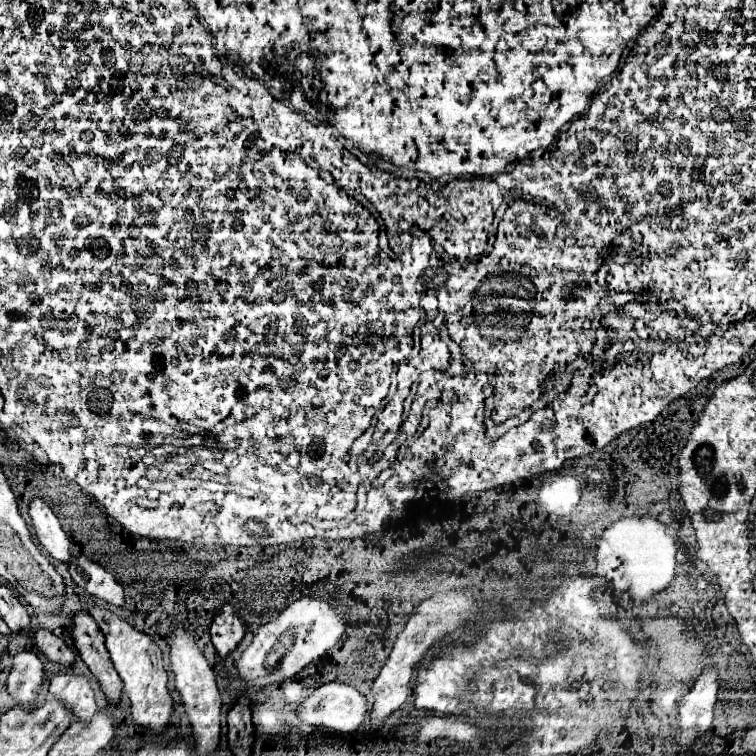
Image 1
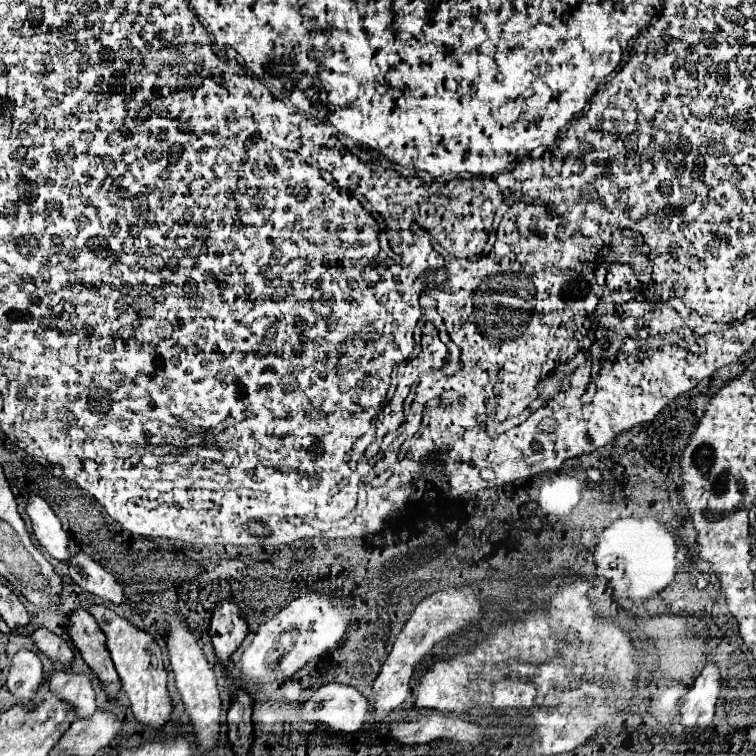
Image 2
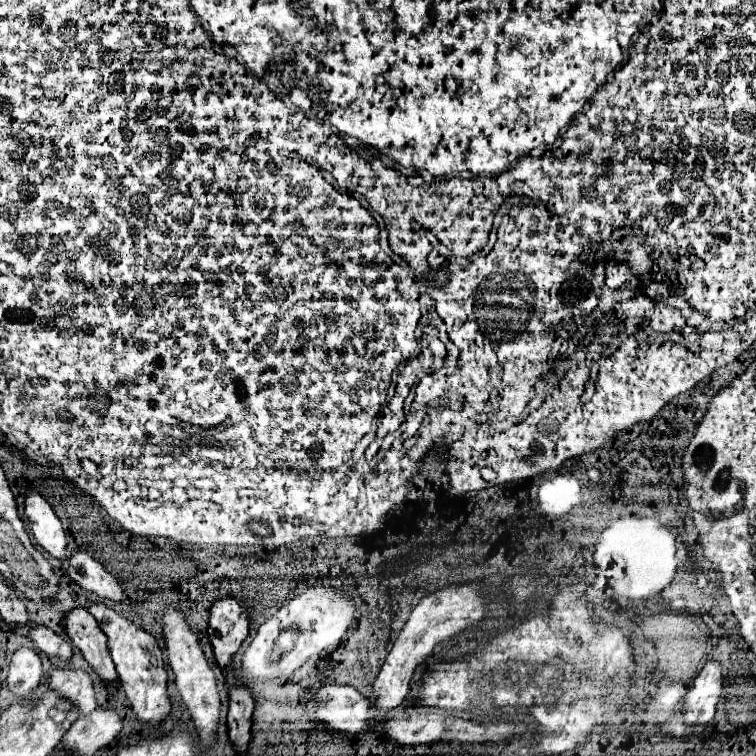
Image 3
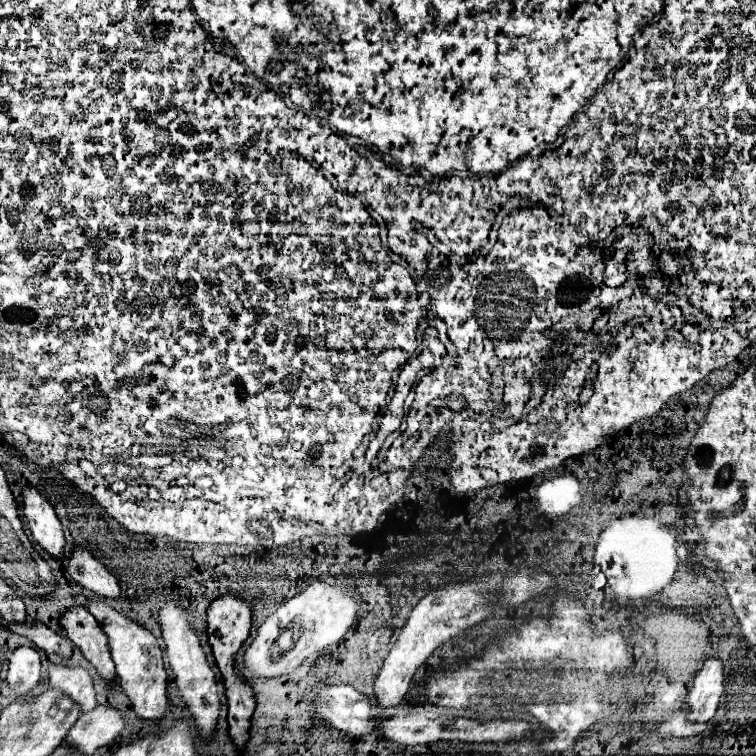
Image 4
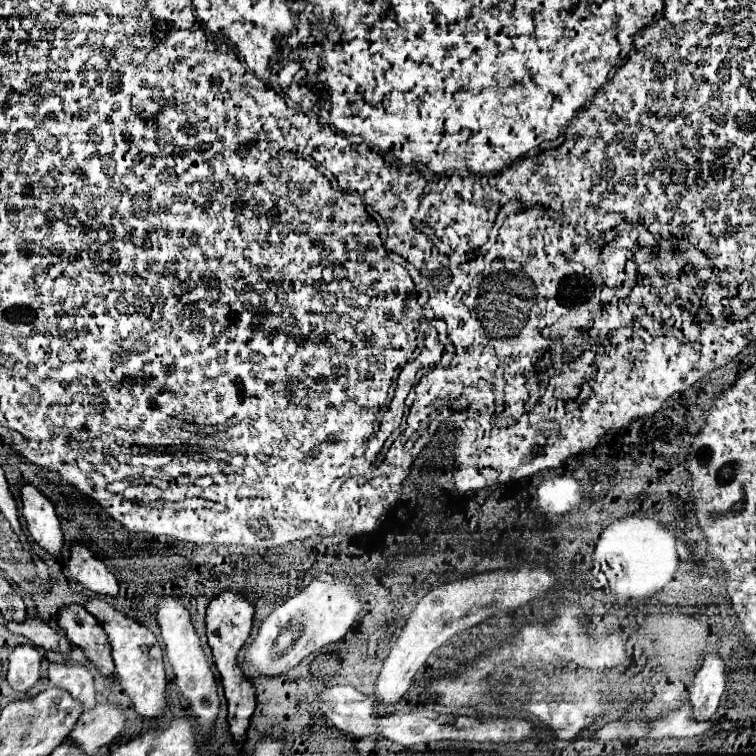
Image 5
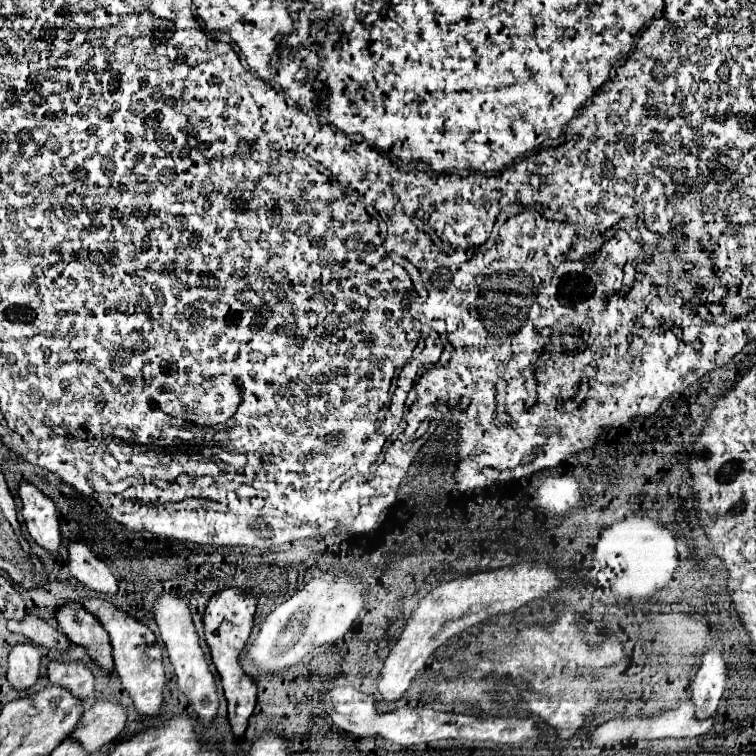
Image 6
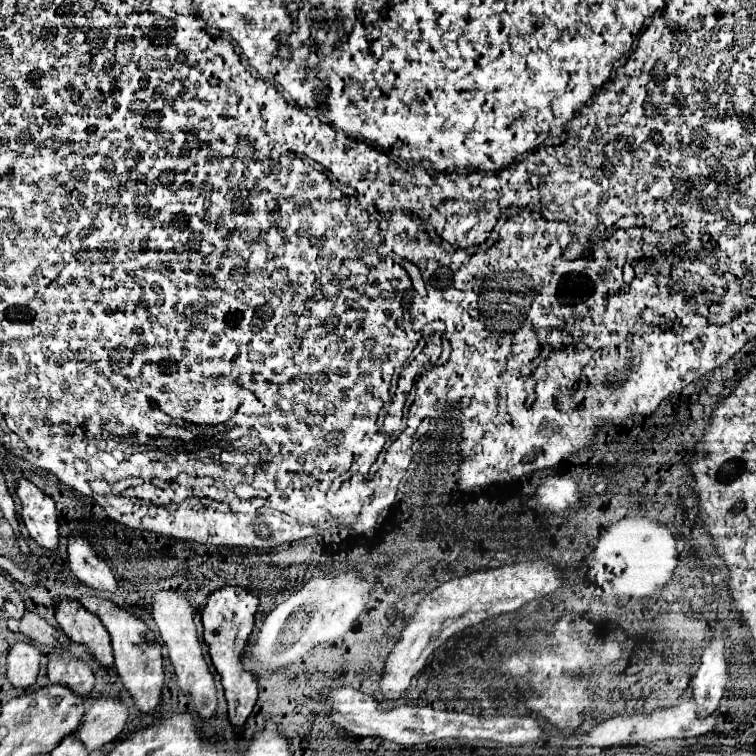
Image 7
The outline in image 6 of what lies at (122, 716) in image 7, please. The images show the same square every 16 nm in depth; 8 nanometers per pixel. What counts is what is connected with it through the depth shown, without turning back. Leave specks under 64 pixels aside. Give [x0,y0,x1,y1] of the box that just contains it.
[70,702,126,754]

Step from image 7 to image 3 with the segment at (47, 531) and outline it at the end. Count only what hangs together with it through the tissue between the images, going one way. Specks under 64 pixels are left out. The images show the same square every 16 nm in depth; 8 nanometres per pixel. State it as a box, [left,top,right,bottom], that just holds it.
[26,492,66,560]

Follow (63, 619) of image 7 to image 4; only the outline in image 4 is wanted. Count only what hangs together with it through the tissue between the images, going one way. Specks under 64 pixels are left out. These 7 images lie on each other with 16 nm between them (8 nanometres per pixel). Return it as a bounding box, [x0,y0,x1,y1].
[60,606,116,682]

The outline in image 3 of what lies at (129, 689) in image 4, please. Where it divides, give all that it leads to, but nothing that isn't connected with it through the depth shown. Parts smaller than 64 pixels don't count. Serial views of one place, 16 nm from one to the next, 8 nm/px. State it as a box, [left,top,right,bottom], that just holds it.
[88,604,170,726]

